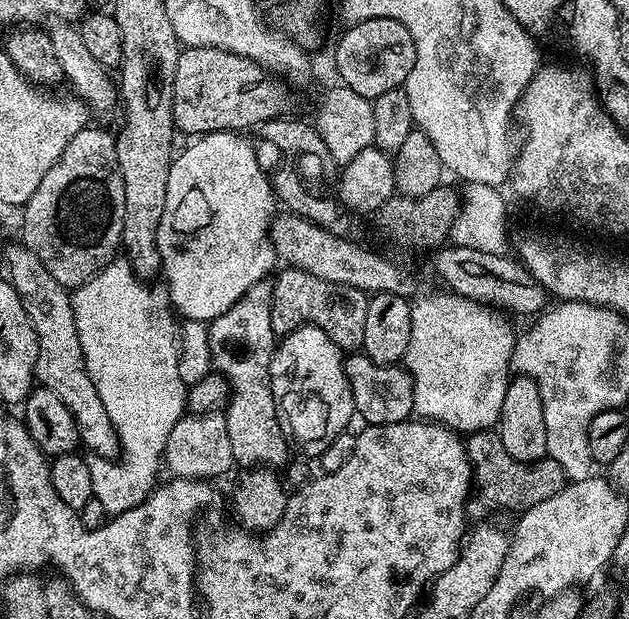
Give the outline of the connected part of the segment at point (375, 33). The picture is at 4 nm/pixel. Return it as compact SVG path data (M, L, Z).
M367 19L351 24L345 31L336 43L336 71L343 86L371 100L395 87L403 88L416 60L414 37L410 37L406 25L393 19Z

